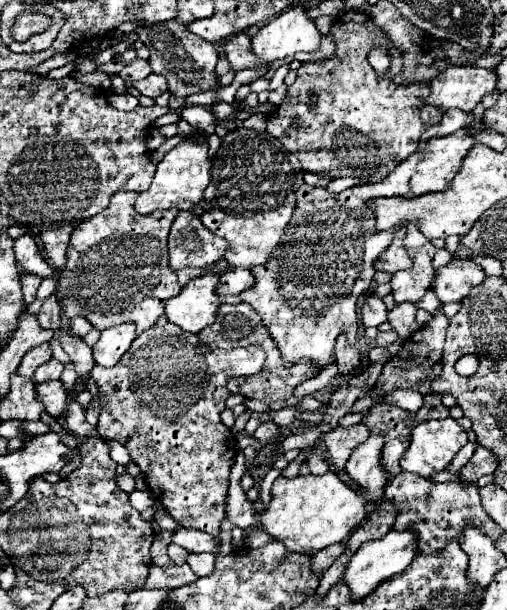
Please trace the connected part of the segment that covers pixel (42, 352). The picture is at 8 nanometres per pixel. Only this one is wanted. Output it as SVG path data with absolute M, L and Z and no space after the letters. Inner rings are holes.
M42 343L40 347L34 347L34 349L30 349L30 351L24 355L24 359L22 359L20 367L18 367L18 373L24 375L24 377L32 377L32 375L34 375L34 369L36 369L38 365L46 363L50 357L52 357L52 353L50 353L48 343Z

